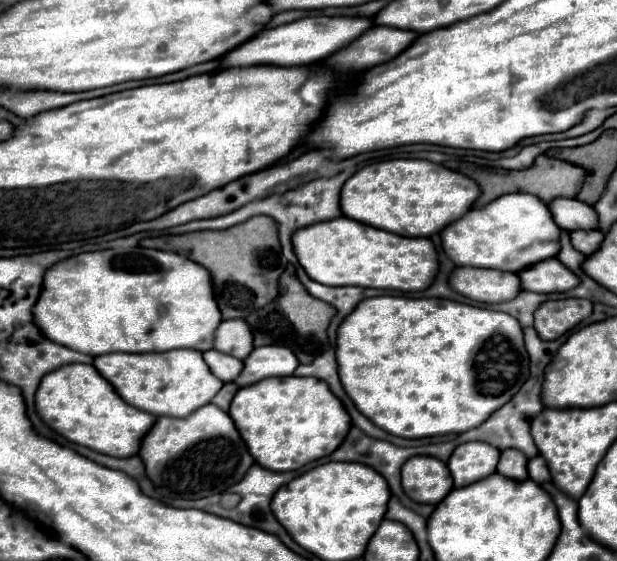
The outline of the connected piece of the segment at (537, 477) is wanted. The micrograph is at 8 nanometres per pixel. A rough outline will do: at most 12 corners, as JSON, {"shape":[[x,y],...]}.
{"shape":[[542,456],[528,460],[528,474],[538,484],[550,480]]}

